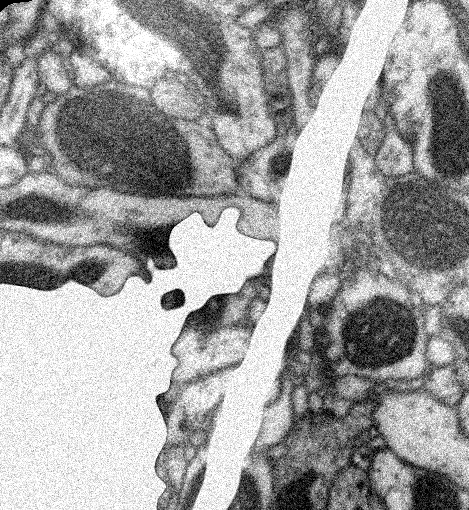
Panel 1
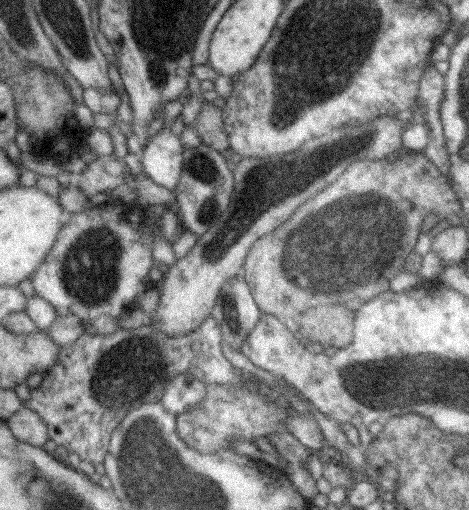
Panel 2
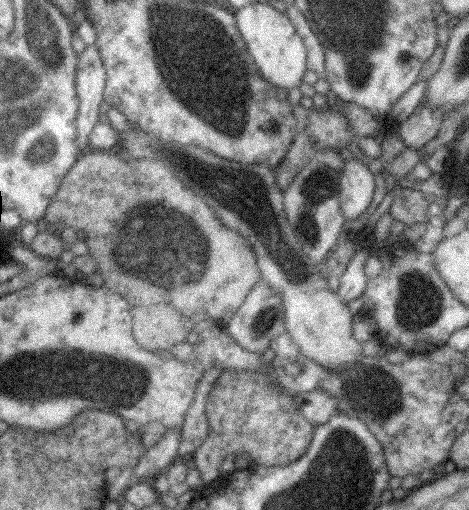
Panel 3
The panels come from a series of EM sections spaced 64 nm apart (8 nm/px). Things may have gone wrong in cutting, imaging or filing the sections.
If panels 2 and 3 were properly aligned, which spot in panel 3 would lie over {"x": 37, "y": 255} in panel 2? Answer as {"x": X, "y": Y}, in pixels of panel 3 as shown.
{"x": 462, "y": 291}

